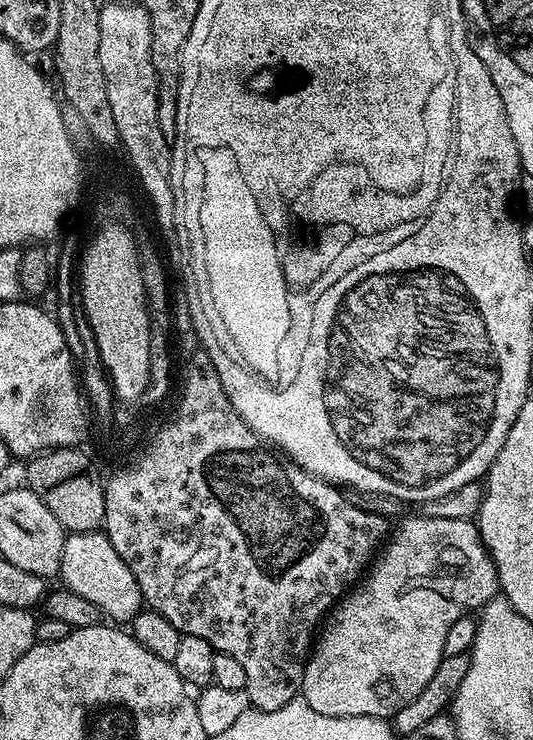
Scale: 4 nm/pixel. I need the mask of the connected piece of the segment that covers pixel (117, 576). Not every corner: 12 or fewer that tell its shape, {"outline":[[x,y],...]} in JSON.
{"outline":[[103,531],[65,535],[58,576],[109,621],[142,590]]}

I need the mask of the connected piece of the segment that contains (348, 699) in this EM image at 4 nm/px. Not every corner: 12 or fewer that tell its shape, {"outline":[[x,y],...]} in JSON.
{"outline":[[408,514],[329,611],[300,687],[395,716],[500,592],[472,520]]}

